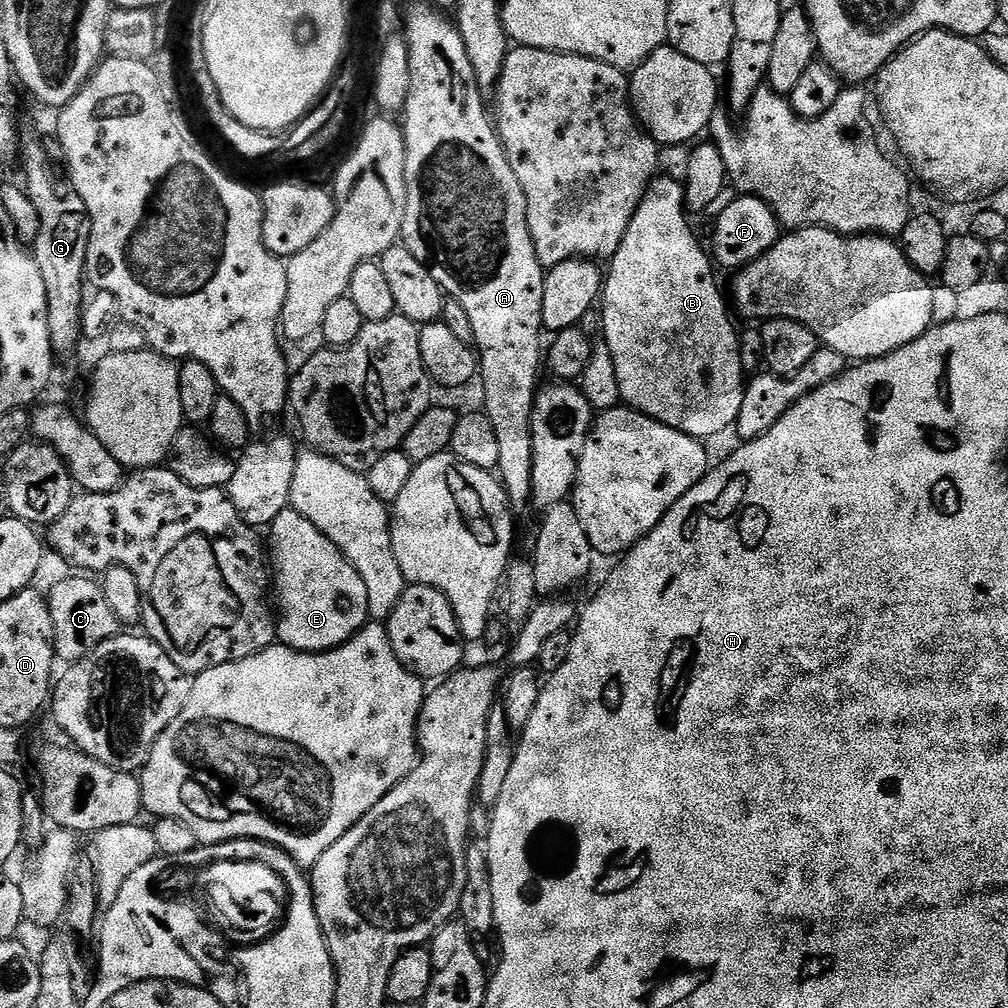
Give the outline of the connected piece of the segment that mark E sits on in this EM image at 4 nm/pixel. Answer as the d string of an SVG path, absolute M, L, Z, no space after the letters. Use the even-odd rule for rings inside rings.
M290 506L284 508L282 514L278 514L278 518L274 518L267 532L266 544L270 549L270 568L274 573L274 600L278 605L276 634L279 643L285 648L293 648L296 652L319 654L352 639L369 619L366 584L361 575L354 570L338 548L323 536L318 526L314 526L314 522L302 518L302 514L298 514Z

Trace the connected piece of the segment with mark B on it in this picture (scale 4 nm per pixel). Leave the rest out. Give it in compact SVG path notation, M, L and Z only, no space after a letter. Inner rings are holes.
M657 175L649 186L638 210L634 210L634 218L630 218L630 226L626 226L626 234L622 238L618 250L607 265L602 289L602 308L604 304L604 336L602 336L602 340L607 344L610 354L614 358L614 370L618 374L621 401L629 408L643 412L651 420L662 422L682 434L695 436L697 440L704 442L707 441L707 436L716 436L719 432L726 431L727 428L729 431L736 423L738 410L742 410L742 398L746 383L744 360L740 357L740 340L736 337L736 328L732 325L731 318L728 317L729 301L726 299L725 293L724 296L720 293L720 284L716 281L717 269L714 267L714 261L706 251L705 245L704 248L700 245L699 238L692 233L692 228L688 225L690 216L684 202L683 183L675 175L664 175Z

